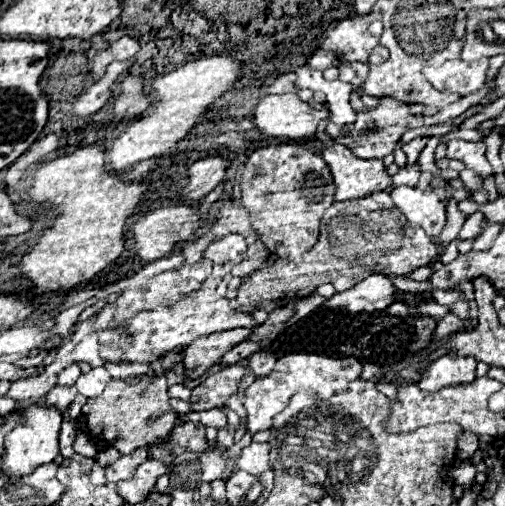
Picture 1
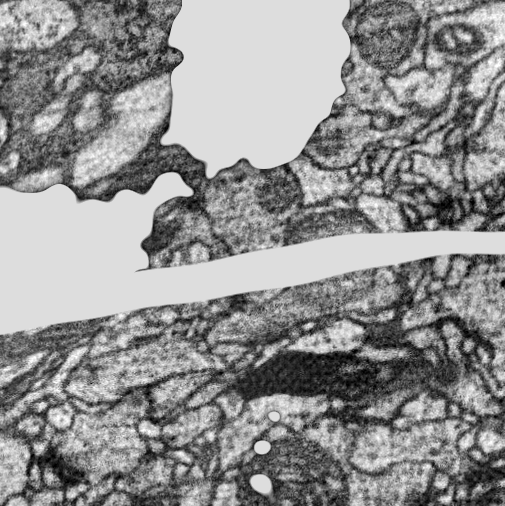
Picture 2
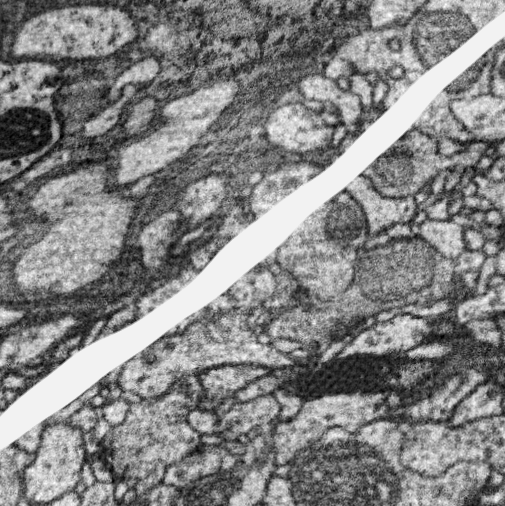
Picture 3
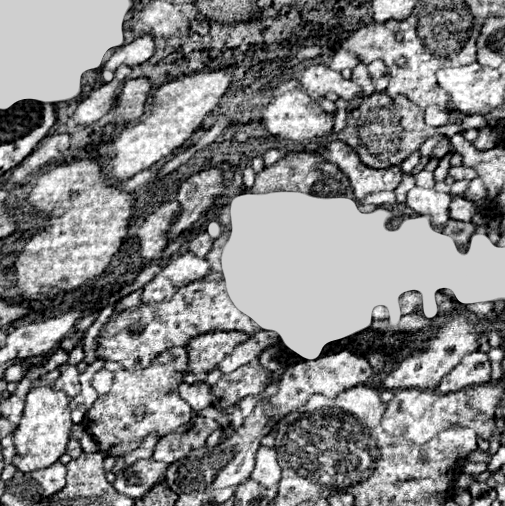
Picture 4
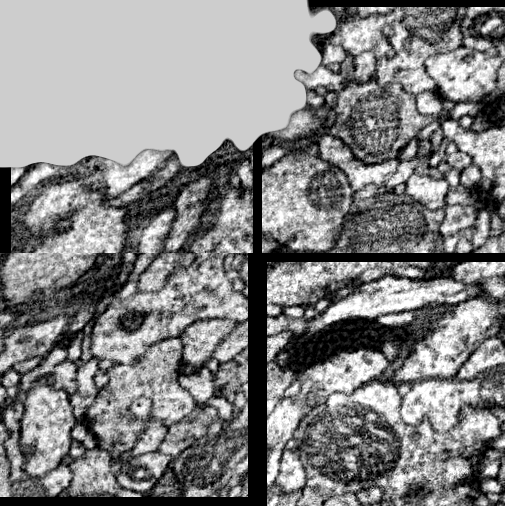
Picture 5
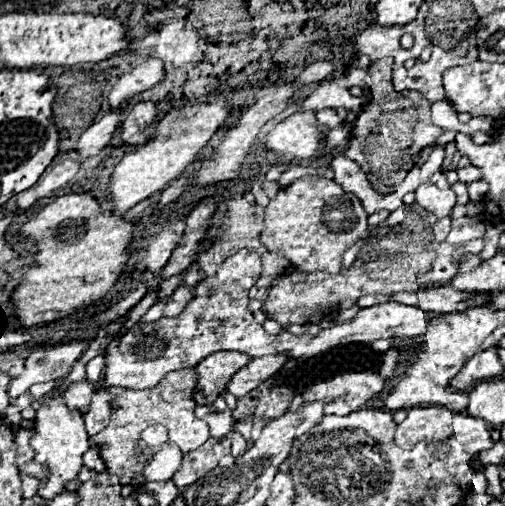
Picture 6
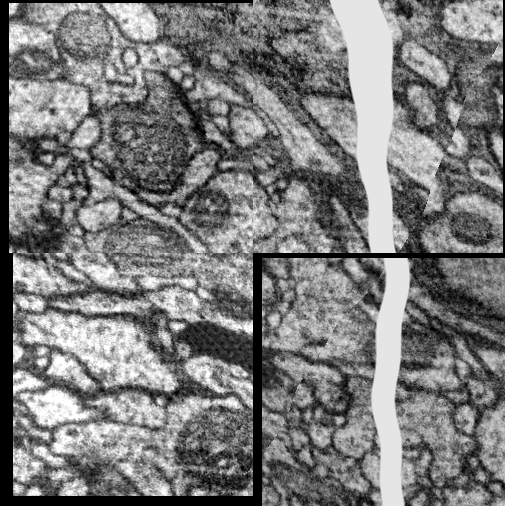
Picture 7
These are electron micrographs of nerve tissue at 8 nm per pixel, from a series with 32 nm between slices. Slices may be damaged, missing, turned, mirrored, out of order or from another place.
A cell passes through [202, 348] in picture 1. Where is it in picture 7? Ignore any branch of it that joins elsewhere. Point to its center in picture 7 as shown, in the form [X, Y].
[326, 382]

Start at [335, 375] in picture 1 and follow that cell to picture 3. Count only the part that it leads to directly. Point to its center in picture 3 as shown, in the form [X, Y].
[353, 411]

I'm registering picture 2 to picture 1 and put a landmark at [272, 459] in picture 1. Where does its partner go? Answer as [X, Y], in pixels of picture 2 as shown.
[243, 496]

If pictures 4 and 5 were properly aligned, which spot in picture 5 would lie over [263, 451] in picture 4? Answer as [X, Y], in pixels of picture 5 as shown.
[287, 453]

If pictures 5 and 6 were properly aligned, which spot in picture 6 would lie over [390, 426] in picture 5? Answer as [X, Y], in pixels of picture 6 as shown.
[385, 451]

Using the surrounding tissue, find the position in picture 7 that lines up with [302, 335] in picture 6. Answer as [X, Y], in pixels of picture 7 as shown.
[247, 315]

